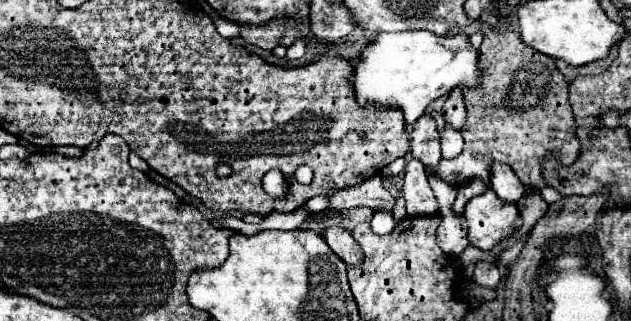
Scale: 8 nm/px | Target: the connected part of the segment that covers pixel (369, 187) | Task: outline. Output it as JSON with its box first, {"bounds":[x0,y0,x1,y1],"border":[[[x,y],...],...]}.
{"bounds":[325,175,395,211],"border":[[[375,175],[359,185],[337,189],[331,193],[325,193],[333,209],[353,209],[353,207],[369,207],[369,209],[385,209],[393,211],[395,199],[393,195],[383,187],[381,175]]]}

